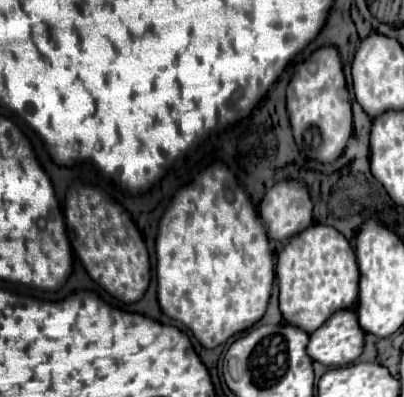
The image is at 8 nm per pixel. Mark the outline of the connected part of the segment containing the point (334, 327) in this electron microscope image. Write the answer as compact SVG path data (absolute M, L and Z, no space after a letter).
M346 308L334 312L322 328L310 334L308 354L326 366L346 366L362 354L364 332L358 328L358 316L354 310Z

